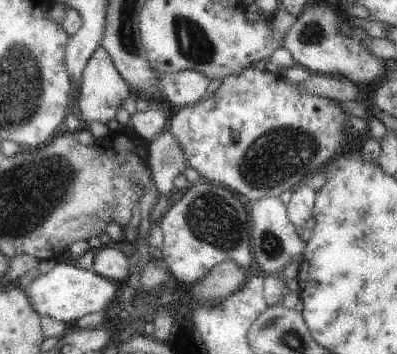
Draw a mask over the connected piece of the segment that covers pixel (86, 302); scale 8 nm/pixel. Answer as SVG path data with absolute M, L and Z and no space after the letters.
M58 260L54 268L47 274L39 274L33 282L25 286L31 308L39 316L49 316L64 322L69 328L77 319L91 313L105 312L107 304L113 301L117 294L117 286L108 278L95 274L91 269L76 268L70 260Z

